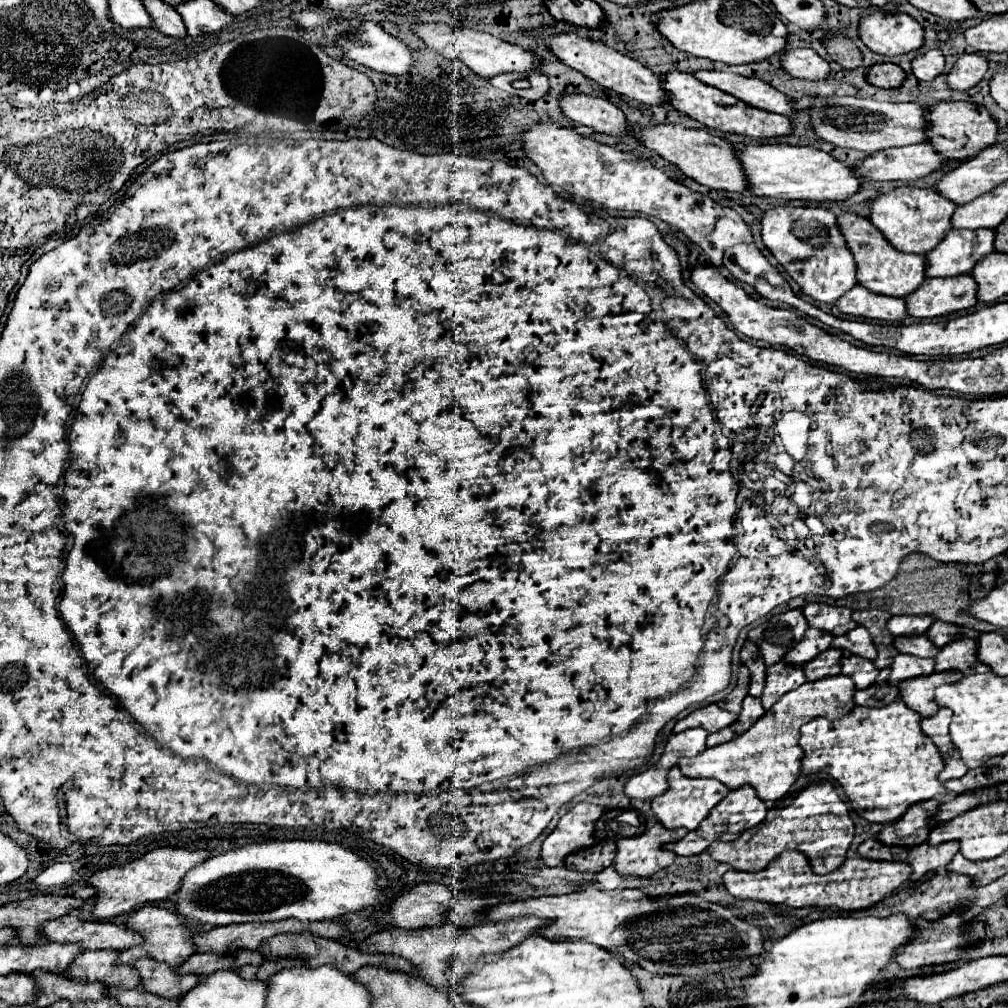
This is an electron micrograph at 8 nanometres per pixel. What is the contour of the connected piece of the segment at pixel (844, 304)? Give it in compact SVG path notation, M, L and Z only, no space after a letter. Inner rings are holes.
M856 285L848 295L842 295L836 303L836 309L844 315L862 317L862 319L878 319L878 321L898 321L908 317L904 299L876 295L860 285Z

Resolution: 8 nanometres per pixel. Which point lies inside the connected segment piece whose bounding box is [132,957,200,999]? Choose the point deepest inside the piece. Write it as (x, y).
(155, 976)

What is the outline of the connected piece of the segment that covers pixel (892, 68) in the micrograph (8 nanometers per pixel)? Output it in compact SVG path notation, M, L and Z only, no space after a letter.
M876 63L866 73L866 81L880 89L900 87L904 83L904 79L906 79L906 75L896 63Z

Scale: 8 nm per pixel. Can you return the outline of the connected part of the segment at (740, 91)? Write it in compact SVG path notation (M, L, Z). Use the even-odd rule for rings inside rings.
M696 71L694 77L710 87L716 87L724 93L734 95L746 105L780 113L780 115L794 113L790 99L760 79L750 79L750 77L742 77L734 73L720 73L720 71Z

